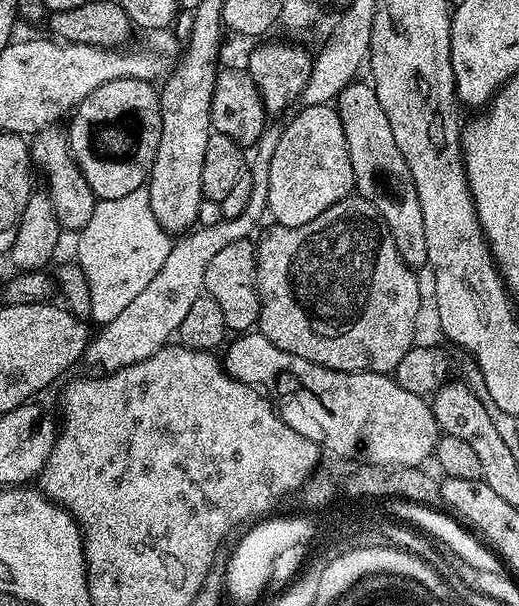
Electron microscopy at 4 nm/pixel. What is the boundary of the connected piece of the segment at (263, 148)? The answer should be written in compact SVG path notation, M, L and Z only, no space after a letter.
M267 125L260 133L258 142L252 144L244 159L245 174L252 181L251 196L248 197L246 210L239 217L221 219L212 226L193 228L177 238L172 244L168 257L164 259L159 273L156 273L143 290L112 321L106 323L91 338L86 346L83 360L100 373L118 371L130 364L146 360L154 352L169 344L177 334L180 323L185 314L192 309L192 304L204 291L204 271L212 257L220 253L224 246L235 241L250 239L256 232L262 217L266 217L269 207L268 201L268 174L271 173L272 157L276 157L276 145L282 136L282 127Z

